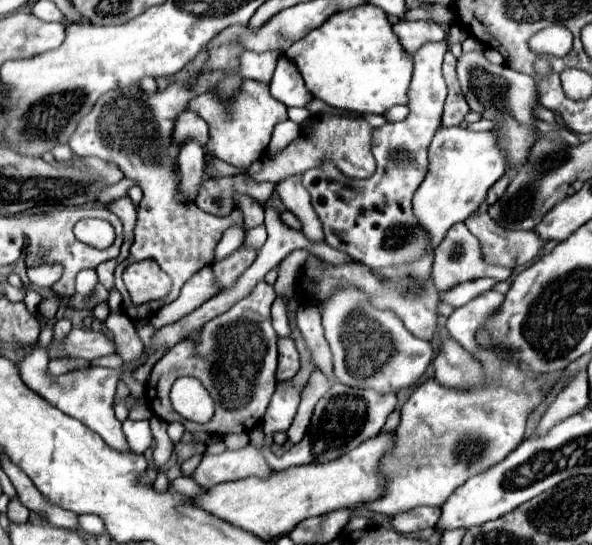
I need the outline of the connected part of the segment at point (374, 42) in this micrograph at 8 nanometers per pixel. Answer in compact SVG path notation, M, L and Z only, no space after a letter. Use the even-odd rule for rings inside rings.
M374 4L330 16L320 28L292 44L288 54L312 96L328 106L358 114L384 114L392 106L408 104L412 58L400 48L386 12Z

